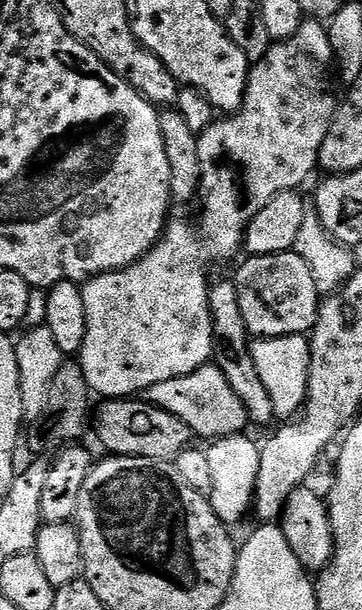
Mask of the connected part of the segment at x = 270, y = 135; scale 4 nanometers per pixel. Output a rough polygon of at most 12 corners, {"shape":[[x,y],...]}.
{"shape":[[305,19],[199,133],[200,232],[83,285],[78,362],[132,398],[212,360],[208,264],[317,171],[338,103]]}

